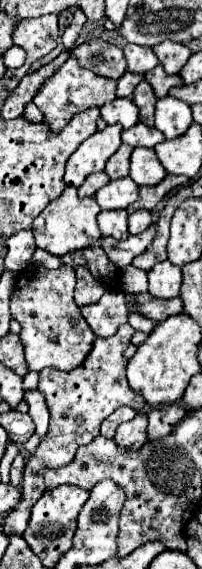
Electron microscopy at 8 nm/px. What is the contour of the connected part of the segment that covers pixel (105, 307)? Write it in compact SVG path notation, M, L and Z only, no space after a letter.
M106 291L100 297L100 301L86 305L80 311L98 337L112 337L118 331L118 327L128 321L126 293Z

